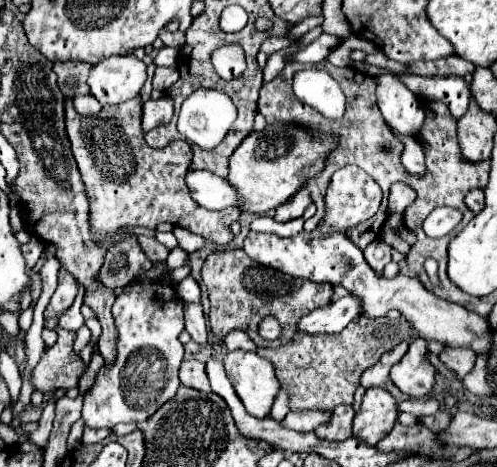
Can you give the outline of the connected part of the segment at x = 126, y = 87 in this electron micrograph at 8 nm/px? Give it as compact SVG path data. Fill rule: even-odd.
M133 54L111 56L95 64L89 74L91 94L105 104L121 104L139 94L147 78L147 66Z

